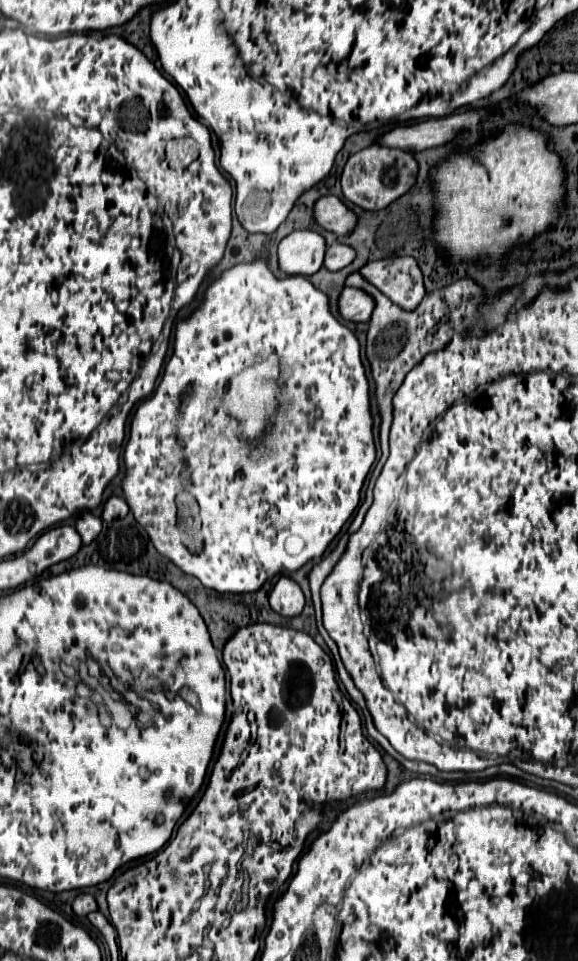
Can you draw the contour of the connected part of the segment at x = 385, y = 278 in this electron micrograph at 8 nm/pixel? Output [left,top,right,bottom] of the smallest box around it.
[359,257,425,311]

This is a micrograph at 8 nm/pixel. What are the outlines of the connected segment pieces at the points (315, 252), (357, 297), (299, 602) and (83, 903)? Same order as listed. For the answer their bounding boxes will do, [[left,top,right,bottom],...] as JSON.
[[277,231,325,277],[339,287,373,323],[269,575,305,617],[73,893,97,917]]

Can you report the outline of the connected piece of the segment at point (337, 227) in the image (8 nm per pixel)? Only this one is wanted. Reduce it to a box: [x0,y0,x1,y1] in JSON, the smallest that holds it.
[313,195,353,237]

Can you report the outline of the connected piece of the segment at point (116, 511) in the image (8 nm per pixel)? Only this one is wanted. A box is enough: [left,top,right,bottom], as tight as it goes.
[103,497,129,521]

